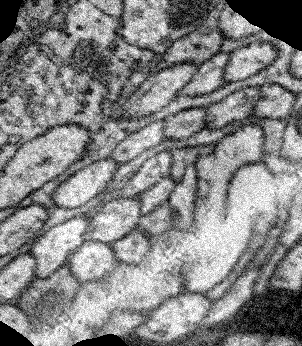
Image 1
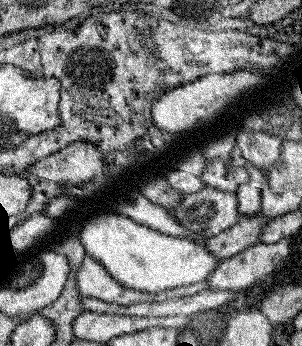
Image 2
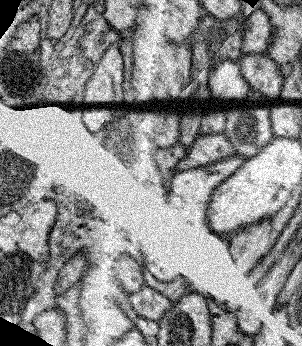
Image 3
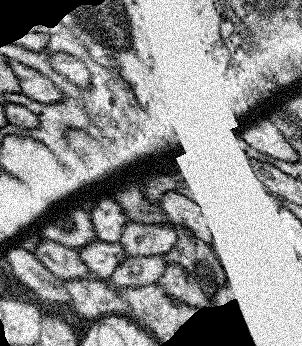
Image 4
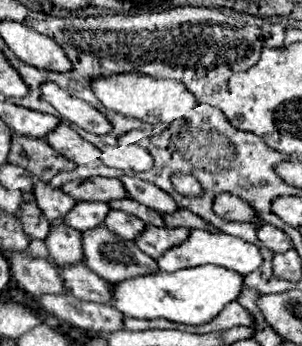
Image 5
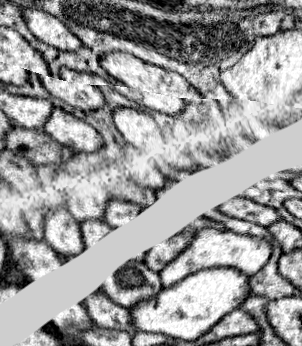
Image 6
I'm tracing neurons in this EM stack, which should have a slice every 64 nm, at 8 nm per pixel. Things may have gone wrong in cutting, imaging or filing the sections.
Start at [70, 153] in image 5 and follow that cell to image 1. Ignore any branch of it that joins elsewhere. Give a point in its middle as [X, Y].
[53, 250]

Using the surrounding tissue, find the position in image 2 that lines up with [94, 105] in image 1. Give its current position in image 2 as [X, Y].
[131, 103]

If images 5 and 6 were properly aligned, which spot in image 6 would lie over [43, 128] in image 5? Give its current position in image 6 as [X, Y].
[31, 111]

